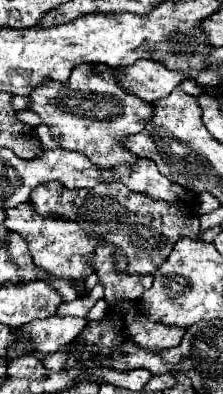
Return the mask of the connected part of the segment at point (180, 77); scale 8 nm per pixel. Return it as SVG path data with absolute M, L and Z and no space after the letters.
M137 60L137 64L117 68L117 82L129 92L147 102L157 102L171 94L175 86L185 80L183 72L169 70L157 60Z

